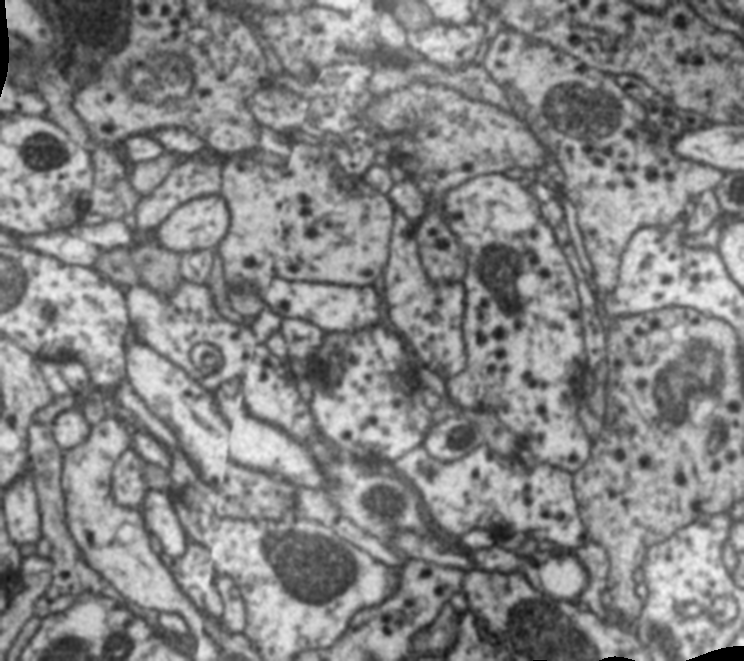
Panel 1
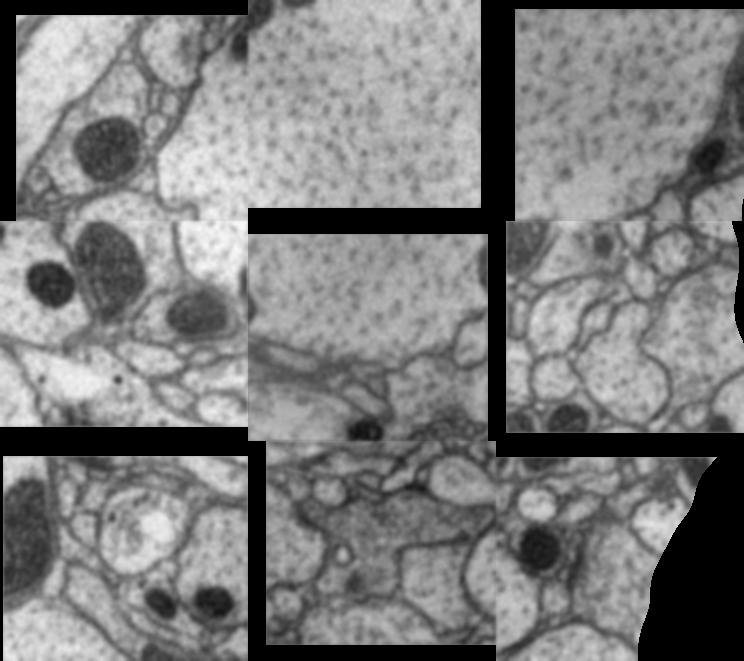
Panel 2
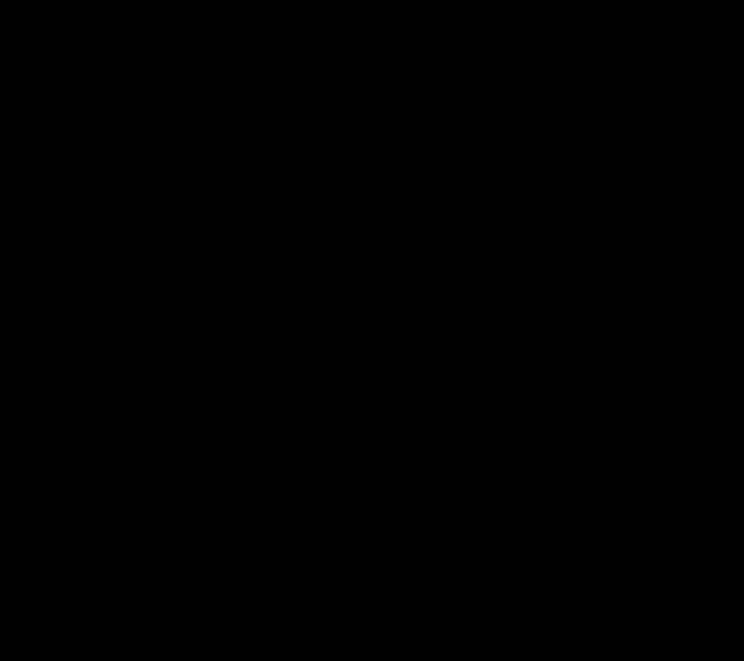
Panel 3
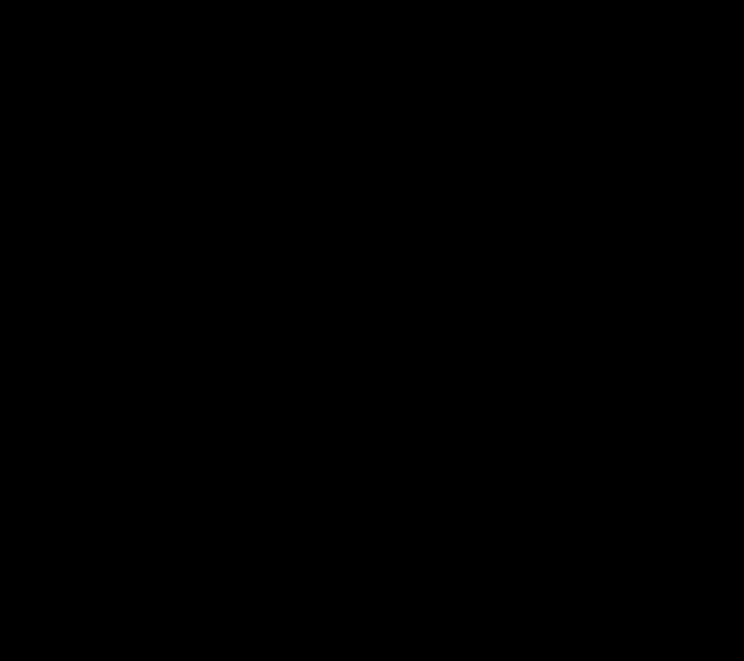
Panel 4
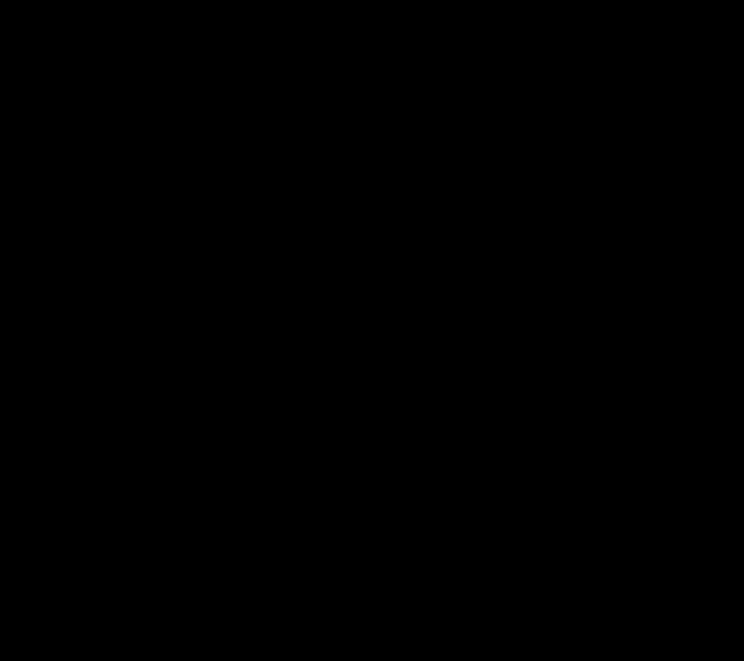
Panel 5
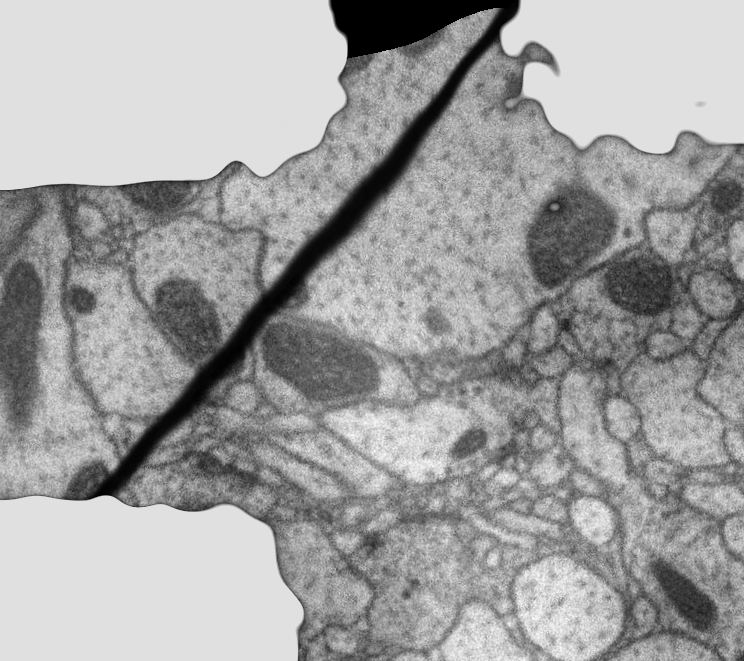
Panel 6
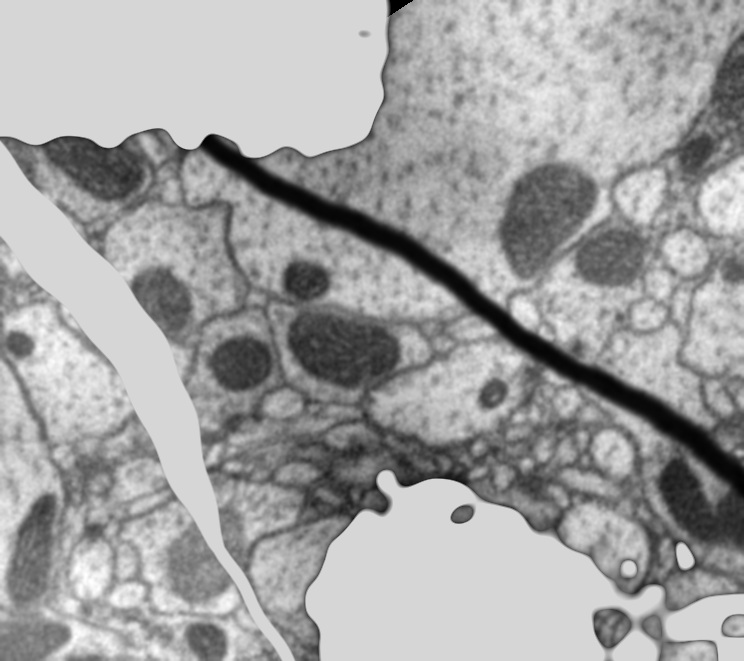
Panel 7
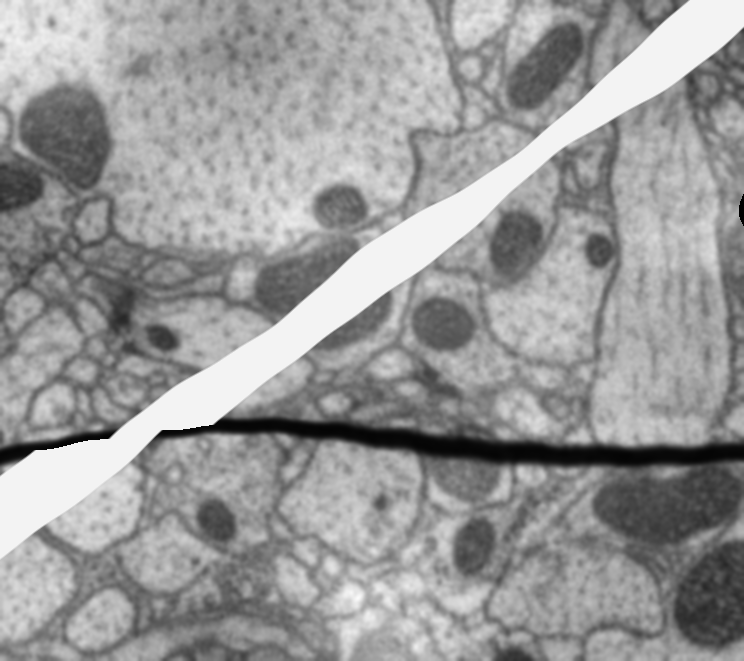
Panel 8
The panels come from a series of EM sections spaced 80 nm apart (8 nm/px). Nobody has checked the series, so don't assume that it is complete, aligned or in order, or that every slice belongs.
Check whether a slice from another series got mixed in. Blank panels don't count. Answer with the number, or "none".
1

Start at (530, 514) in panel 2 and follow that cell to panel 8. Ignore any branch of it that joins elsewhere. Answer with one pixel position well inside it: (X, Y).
(55, 405)

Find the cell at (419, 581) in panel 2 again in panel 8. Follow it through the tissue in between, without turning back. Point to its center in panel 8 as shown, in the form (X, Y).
(165, 558)

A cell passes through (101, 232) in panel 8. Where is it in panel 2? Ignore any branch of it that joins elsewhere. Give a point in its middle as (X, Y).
(473, 344)

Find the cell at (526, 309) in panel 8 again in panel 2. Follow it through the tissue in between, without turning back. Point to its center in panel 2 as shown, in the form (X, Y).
(8, 241)

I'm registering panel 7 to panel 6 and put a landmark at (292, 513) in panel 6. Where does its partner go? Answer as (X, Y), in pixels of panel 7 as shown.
(318, 516)

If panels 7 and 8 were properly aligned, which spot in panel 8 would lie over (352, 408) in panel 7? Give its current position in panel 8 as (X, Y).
(331, 376)

